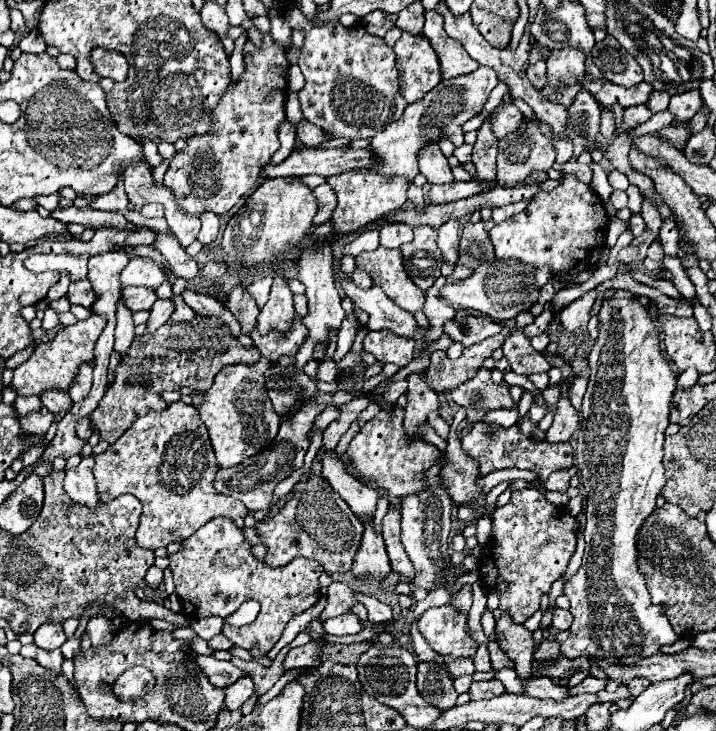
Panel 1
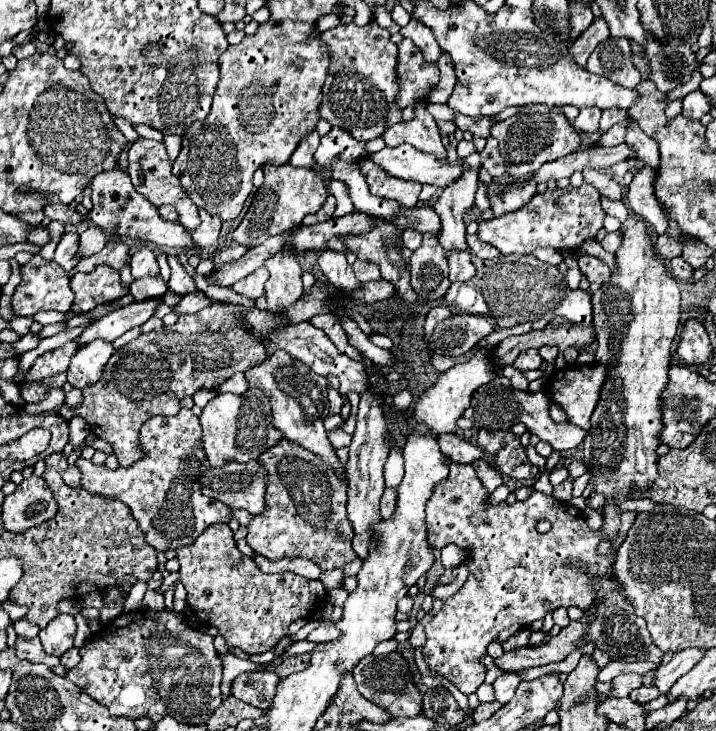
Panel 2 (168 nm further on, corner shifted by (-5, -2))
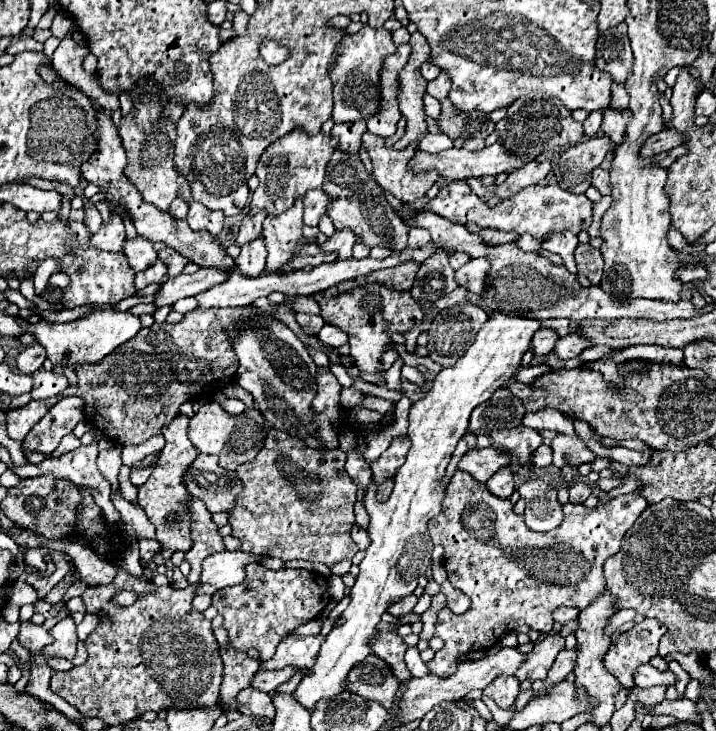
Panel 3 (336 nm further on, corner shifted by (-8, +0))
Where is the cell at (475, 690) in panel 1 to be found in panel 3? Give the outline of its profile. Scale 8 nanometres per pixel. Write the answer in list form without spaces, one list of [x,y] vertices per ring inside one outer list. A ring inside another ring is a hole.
[[[546,635],[542,641],[538,641],[532,649],[532,653],[526,655],[526,663],[516,671],[516,677],[520,681],[530,679],[546,679],[556,655],[564,649],[564,637],[562,635]]]

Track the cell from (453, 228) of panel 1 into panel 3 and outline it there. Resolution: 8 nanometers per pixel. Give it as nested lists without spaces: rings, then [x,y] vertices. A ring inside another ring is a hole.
[[[472,259],[456,271],[456,281],[460,287],[468,289],[474,295],[486,291],[486,275],[490,271],[490,263],[486,259]]]

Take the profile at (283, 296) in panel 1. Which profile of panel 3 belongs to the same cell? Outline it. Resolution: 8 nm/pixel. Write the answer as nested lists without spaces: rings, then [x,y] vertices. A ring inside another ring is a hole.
[[[302,199],[282,215],[266,217],[262,221],[262,229],[268,249],[266,269],[278,271],[294,257],[294,251],[302,241]]]

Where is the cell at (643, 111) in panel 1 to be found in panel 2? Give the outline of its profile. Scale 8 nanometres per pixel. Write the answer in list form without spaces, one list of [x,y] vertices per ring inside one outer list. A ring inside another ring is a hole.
[[[631,117],[619,121],[619,125],[613,125],[607,133],[603,133],[599,137],[599,145],[605,145],[605,147],[613,147],[613,145],[619,145],[619,143],[625,143],[625,133],[627,133],[627,125],[631,125]]]

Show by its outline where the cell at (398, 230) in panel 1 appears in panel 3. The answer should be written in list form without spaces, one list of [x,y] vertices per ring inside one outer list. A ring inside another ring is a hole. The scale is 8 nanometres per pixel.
[[[420,227],[410,229],[410,237],[408,237],[408,245],[410,245],[410,247],[422,247],[422,245],[426,245],[426,243],[430,243],[430,241],[432,241],[430,231],[420,229]]]

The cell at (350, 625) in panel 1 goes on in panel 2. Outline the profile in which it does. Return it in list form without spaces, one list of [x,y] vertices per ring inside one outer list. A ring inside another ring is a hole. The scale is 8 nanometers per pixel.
[[[329,621],[325,625],[321,625],[319,629],[311,631],[307,641],[315,641],[315,643],[329,643],[329,641],[335,641],[335,637],[339,637],[339,629],[335,629],[335,623]]]

